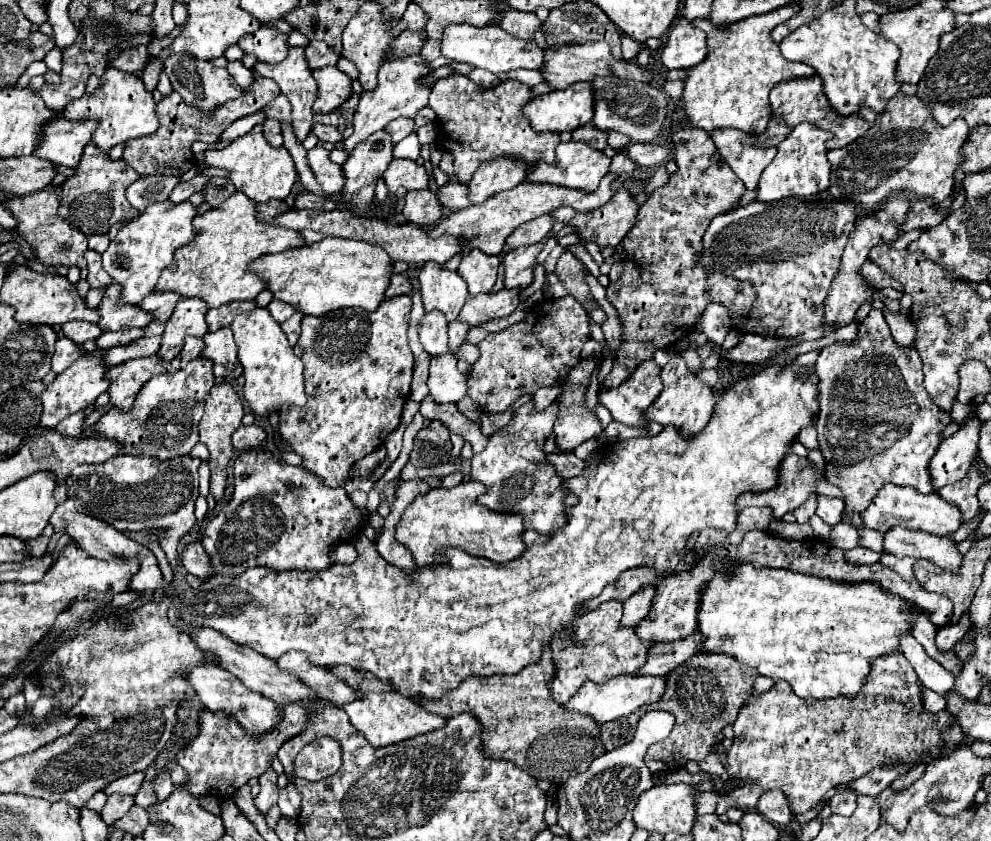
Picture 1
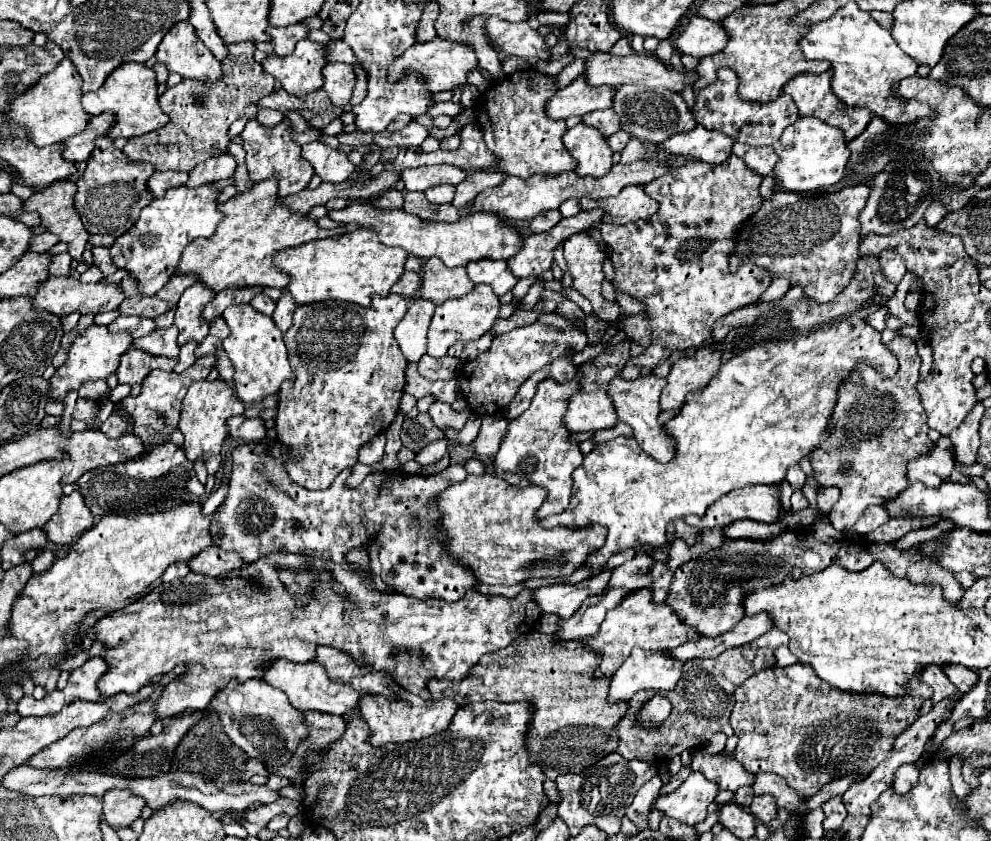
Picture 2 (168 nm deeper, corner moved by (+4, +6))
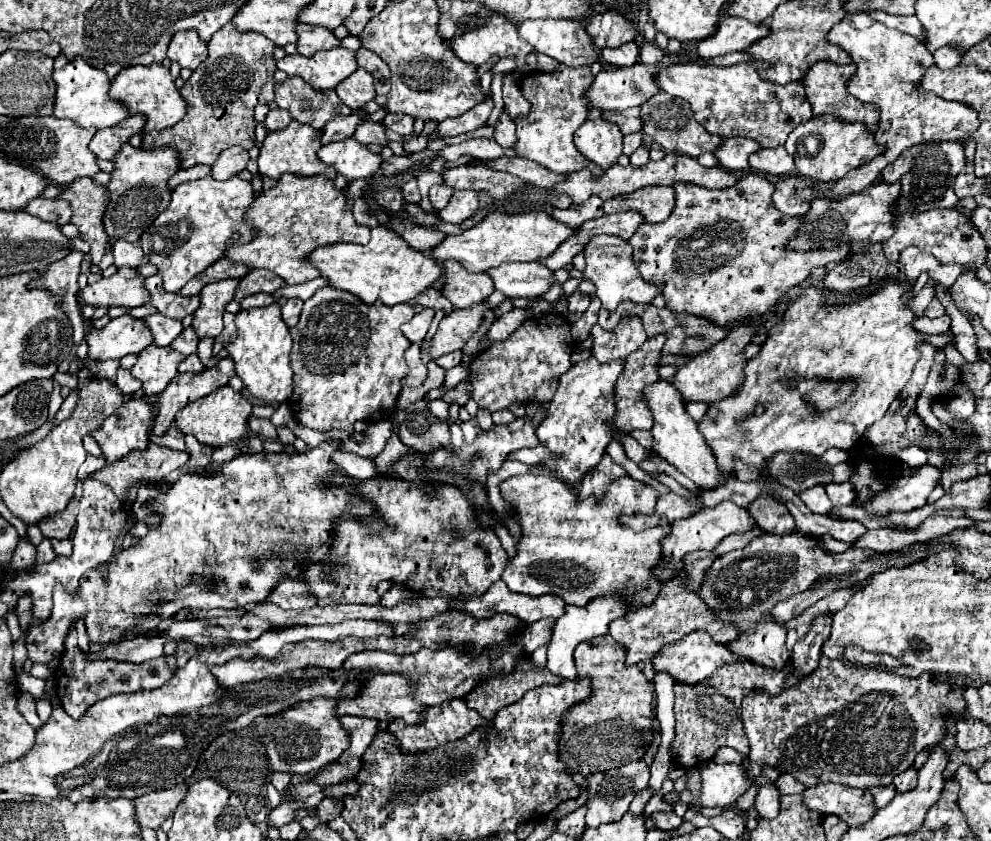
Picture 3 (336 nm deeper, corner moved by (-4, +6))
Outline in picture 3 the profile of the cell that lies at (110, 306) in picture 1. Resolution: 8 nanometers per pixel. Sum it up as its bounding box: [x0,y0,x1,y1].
[146,275,200,319]

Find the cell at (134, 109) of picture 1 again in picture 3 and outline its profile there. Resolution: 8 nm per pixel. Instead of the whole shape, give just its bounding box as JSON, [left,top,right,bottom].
[110,63,186,131]

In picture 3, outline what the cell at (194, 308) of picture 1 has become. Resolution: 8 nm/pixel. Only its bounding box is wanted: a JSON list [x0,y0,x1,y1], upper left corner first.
[194,279,240,337]

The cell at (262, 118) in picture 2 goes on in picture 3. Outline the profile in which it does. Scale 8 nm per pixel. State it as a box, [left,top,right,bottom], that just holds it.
[266,109,292,131]

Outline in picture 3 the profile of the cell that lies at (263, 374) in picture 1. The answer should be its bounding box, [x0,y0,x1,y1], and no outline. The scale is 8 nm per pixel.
[226,303,294,405]

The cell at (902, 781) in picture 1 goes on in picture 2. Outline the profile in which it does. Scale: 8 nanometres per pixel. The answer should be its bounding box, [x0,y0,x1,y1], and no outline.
[892,765,918,793]

